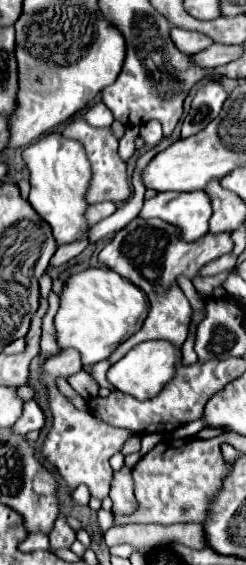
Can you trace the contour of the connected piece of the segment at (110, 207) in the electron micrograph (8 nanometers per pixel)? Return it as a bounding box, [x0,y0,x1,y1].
[86,202,116,226]

